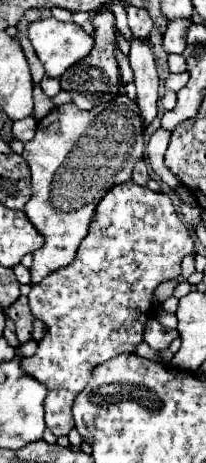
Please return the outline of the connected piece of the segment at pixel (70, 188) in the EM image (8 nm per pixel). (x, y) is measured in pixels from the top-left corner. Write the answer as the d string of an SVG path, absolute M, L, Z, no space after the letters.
M121 82L119 94L109 100L101 102L91 110L79 110L73 102L55 106L39 124L35 138L25 144L23 158L31 168L31 186L33 194L27 202L27 216L35 224L35 228L43 234L45 244L43 248L33 252L33 266L31 266L31 284L39 284L47 274L67 266L79 248L79 242L87 236L91 218L95 214L97 204L101 198L117 184L131 180L133 166L145 158L145 124L139 116L137 100L125 94L125 84Z

